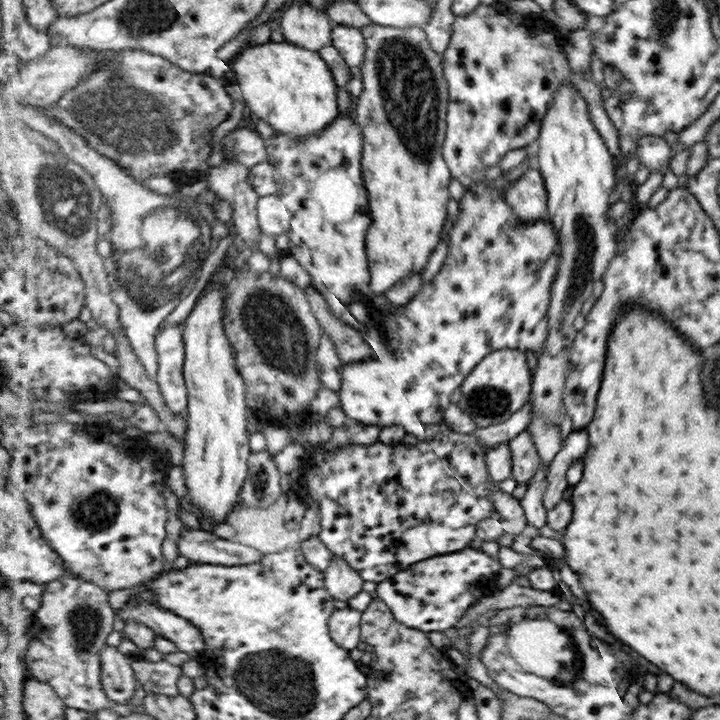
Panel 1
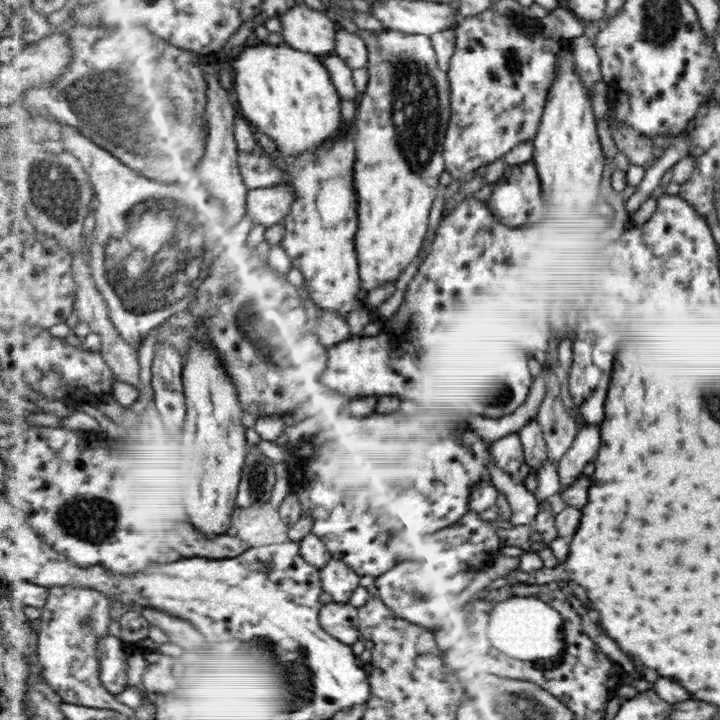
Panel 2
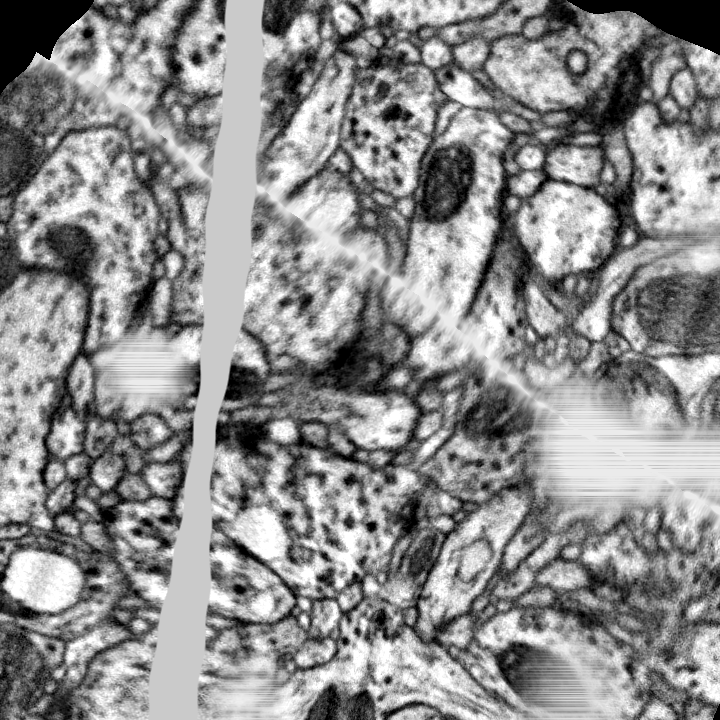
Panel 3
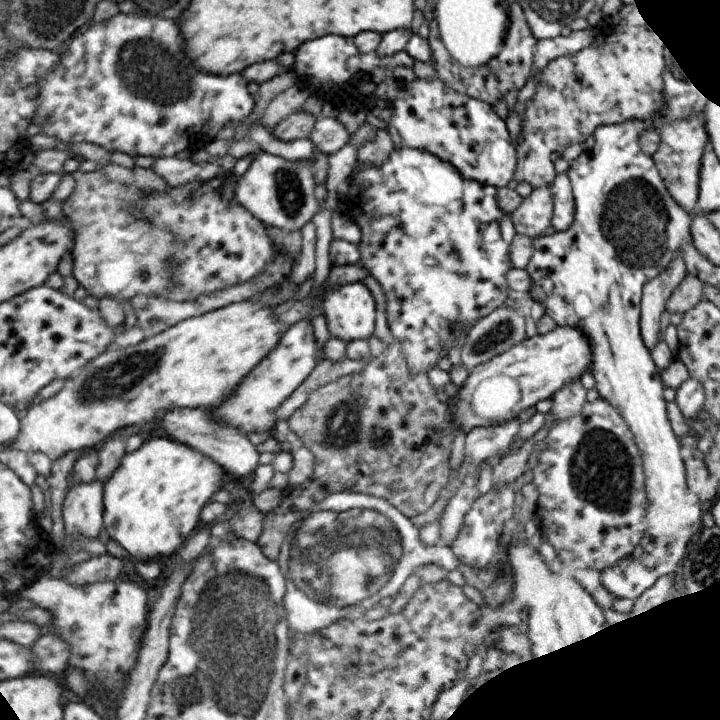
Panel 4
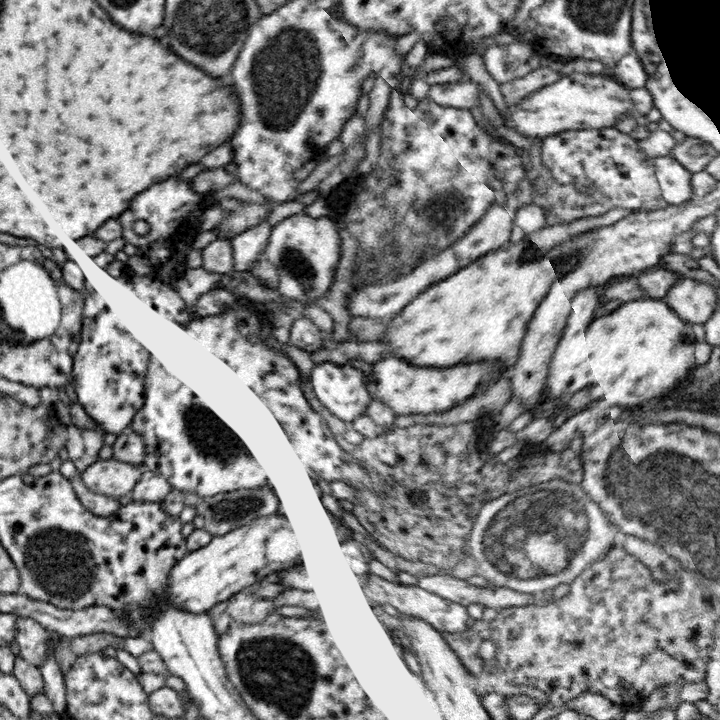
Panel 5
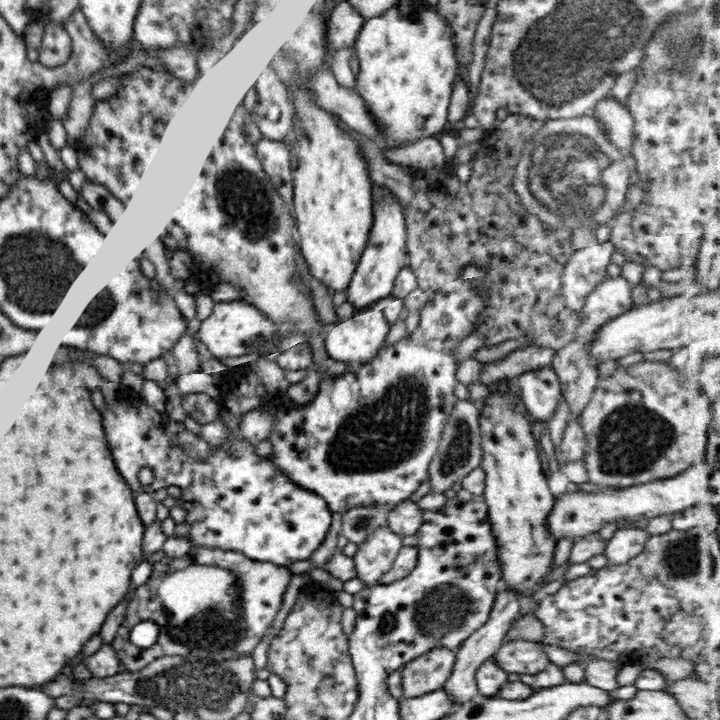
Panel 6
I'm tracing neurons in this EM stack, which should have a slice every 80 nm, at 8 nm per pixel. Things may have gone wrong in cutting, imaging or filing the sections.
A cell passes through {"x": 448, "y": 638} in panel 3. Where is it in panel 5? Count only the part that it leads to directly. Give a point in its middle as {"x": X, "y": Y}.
{"x": 244, "y": 608}

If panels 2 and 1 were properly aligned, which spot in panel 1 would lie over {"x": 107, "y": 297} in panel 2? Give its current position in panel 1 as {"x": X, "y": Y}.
{"x": 118, "y": 299}

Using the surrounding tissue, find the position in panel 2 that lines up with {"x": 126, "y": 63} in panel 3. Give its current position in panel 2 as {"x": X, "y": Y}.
{"x": 716, "y": 131}

